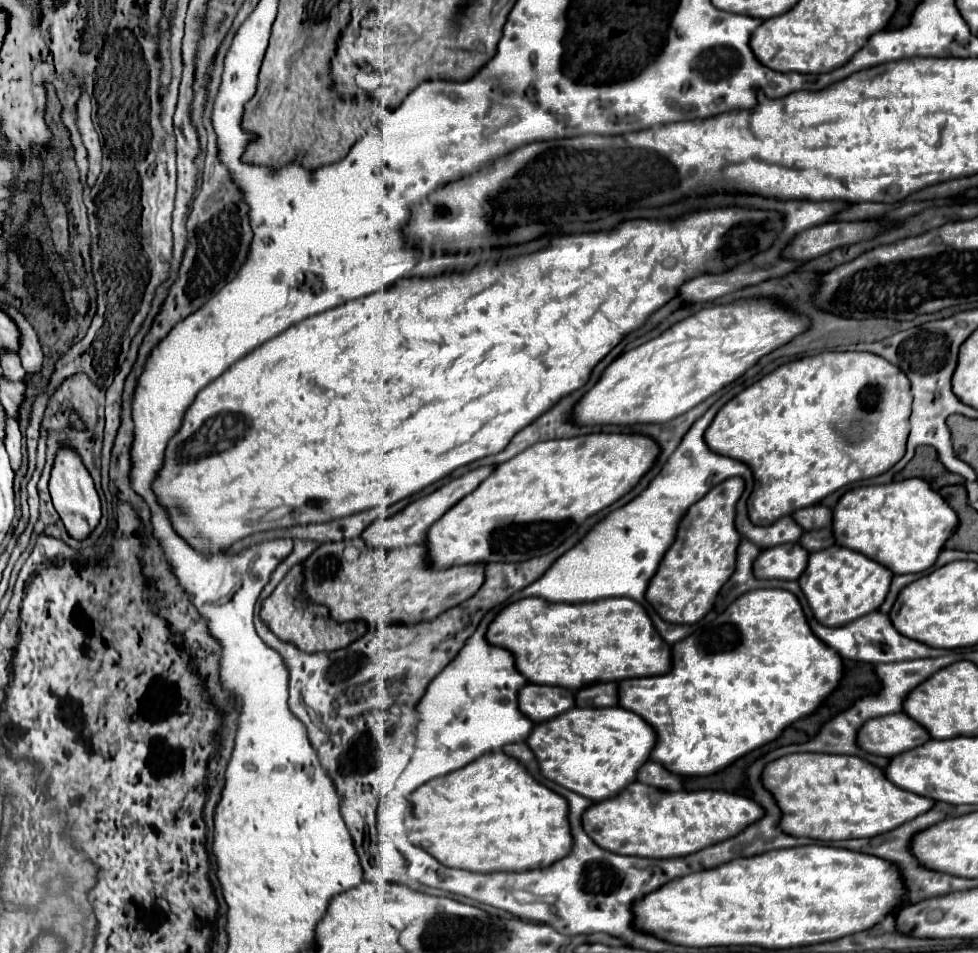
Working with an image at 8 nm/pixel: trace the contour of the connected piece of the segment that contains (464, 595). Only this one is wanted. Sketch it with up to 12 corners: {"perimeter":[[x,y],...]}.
{"perimeter":[[325,542],[303,590],[339,622],[417,624],[471,598],[481,562],[435,570],[425,544]]}

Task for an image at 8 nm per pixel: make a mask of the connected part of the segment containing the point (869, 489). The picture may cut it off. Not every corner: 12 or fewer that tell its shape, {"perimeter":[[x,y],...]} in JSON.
{"perimeter":[[923,478],[859,486],[839,546],[893,574],[929,570],[957,528]]}

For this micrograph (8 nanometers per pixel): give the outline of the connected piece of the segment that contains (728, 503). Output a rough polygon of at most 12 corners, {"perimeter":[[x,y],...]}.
{"perimeter":[[729,478],[681,518],[647,588],[671,624],[695,624],[735,572]]}

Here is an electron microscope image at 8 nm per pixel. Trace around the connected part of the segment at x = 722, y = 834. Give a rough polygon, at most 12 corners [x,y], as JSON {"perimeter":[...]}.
{"perimeter":[[643,782],[583,814],[601,848],[681,858],[763,818],[729,792]]}

